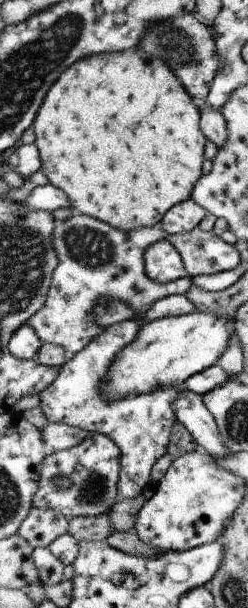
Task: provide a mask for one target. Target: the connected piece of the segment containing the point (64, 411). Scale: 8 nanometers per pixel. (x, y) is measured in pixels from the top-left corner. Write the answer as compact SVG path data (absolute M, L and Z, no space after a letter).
M124 320L107 326L99 336L86 348L83 352L77 353L73 359L62 367L62 373L59 380L55 381L49 389L42 395L42 409L48 416L50 422L68 424L91 434L98 432L99 434L108 436L119 449L122 450L122 476L119 481L119 497L125 500L132 499L145 492L147 485L151 484L151 471L156 461L168 453L170 446L171 429L177 422L174 411L174 402L184 393L185 386L183 384L173 385L169 388L161 388L145 394L136 394L135 396L127 396L119 400L106 400L103 397L102 385L110 376L110 369L114 367L114 361L118 359L118 354L126 349L138 337L141 329L141 323L136 320Z

